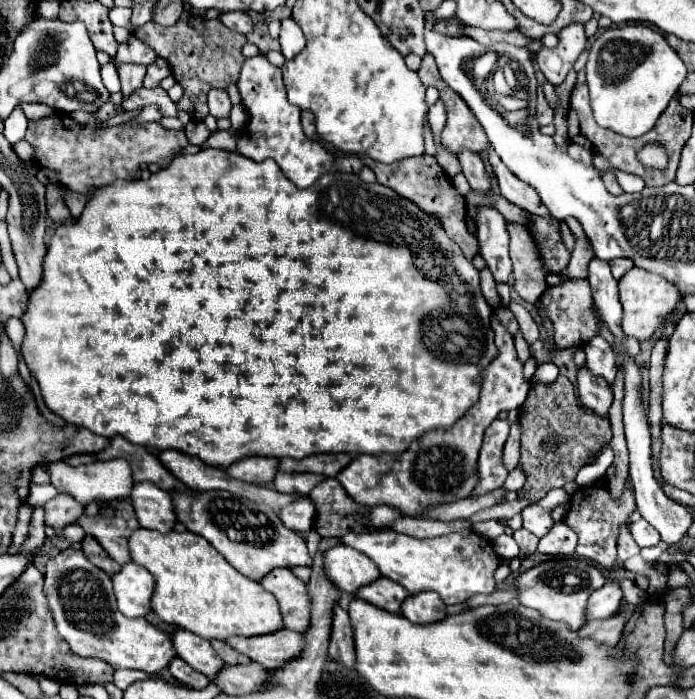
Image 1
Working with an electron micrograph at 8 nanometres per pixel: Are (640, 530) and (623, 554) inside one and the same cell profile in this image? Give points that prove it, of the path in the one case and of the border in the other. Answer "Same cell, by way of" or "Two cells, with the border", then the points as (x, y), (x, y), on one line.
Two cells, with the border (628, 523), (628, 529), (630, 530), (630, 535), (632, 536), (632, 539), (634, 539), (634, 541), (636, 541), (636, 543), (641, 548)

